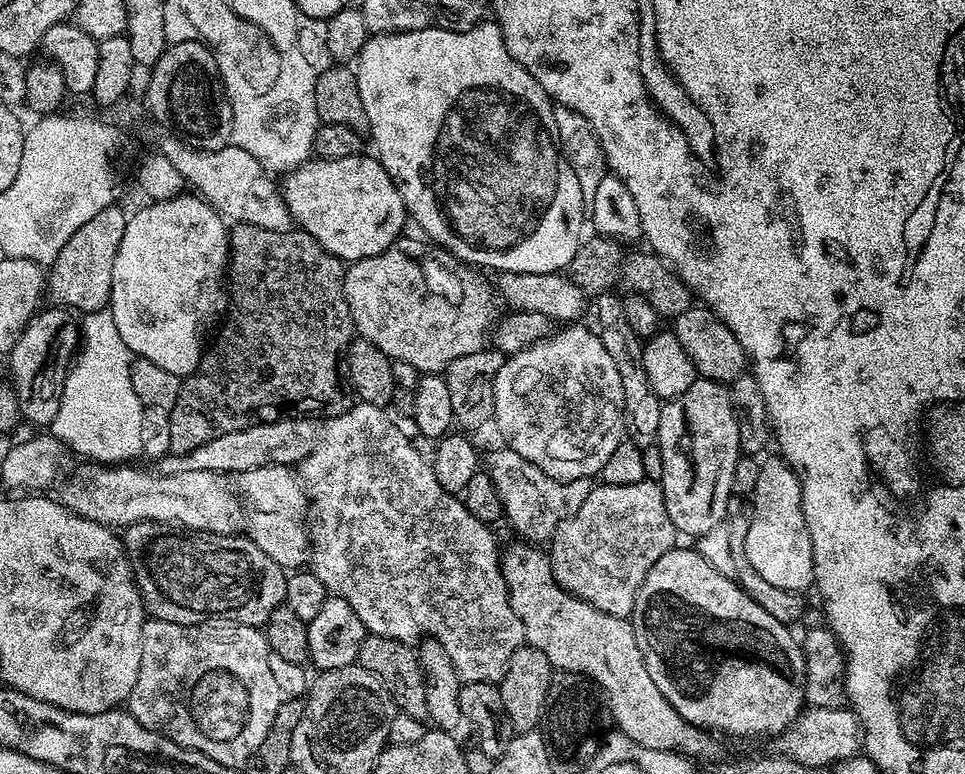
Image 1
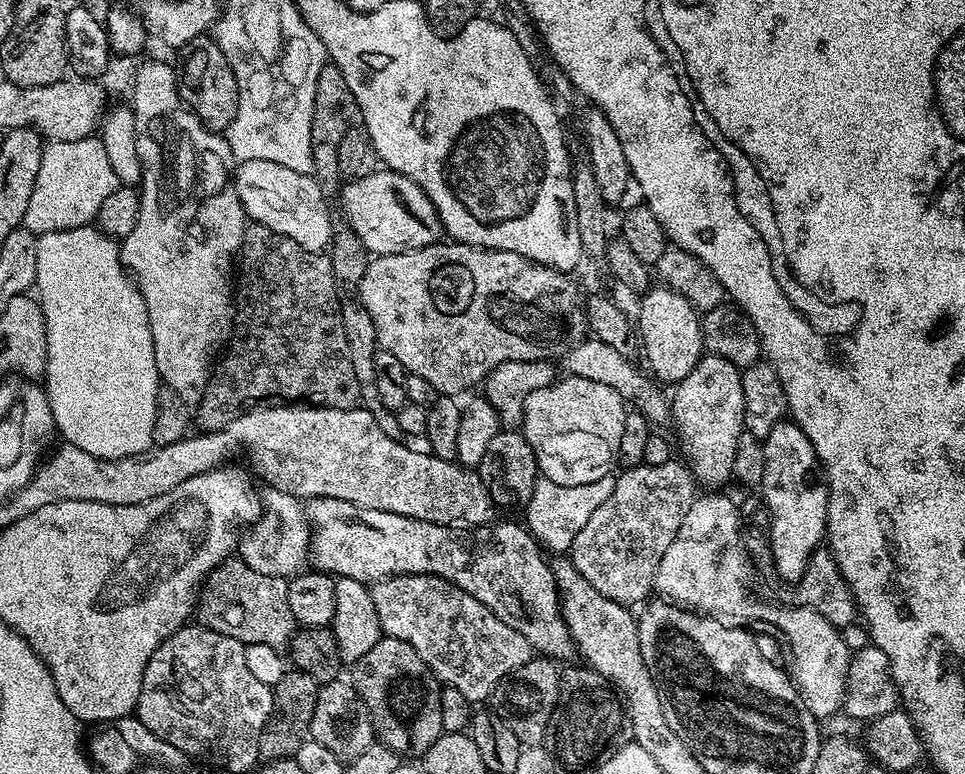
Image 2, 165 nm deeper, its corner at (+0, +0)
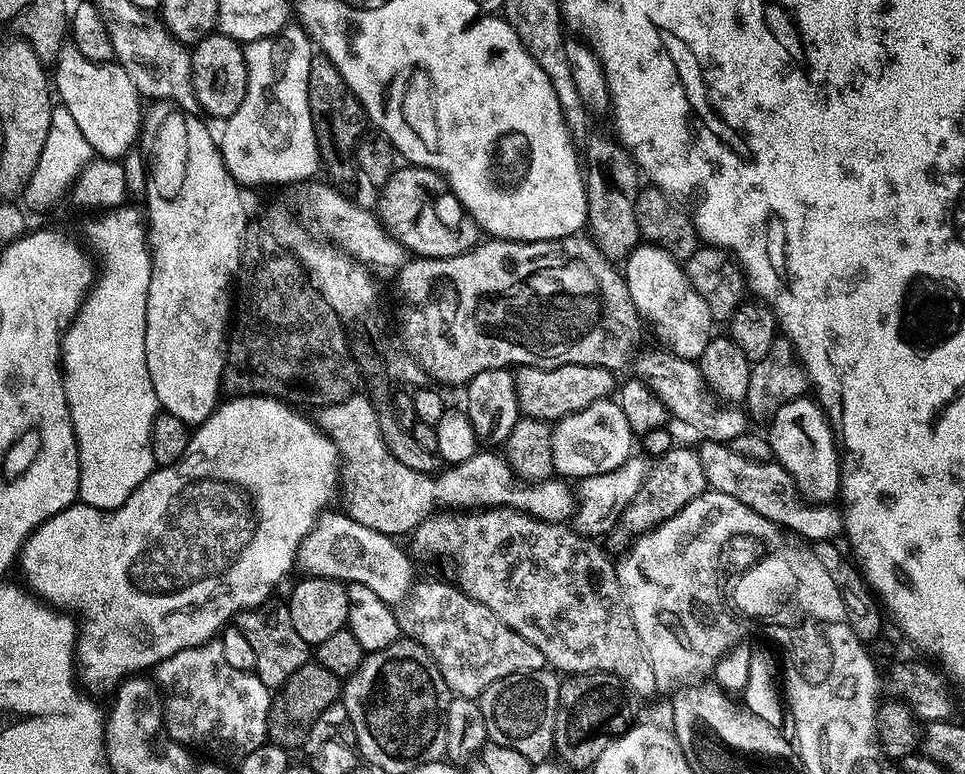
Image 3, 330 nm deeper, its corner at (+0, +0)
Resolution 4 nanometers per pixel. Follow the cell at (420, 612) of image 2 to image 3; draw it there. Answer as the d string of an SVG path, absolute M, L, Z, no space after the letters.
M428 580L425 584L413 583L408 596L395 605L395 609L401 633L415 644L421 644L432 656L449 693L479 698L486 686L498 682L498 678L519 672L539 672L545 667L546 661L538 646L530 646L522 634L510 630L510 626L503 624L486 606L482 606L482 602L461 592L455 583L443 584L440 580Z

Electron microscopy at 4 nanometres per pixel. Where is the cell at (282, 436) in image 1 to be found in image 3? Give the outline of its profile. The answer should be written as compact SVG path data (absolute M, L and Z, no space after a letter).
M357 394L346 402L321 408L318 416L320 431L332 440L336 448L338 500L344 503L342 511L354 518L354 522L370 526L370 530L400 538L403 532L411 533L437 510L513 508L528 513L535 520L551 524L563 524L573 515L574 492L567 479L517 480L503 455L496 453L495 456L492 450L477 451L474 458L445 467L435 475L402 466L402 462L386 450L386 442L382 442L378 414L367 395Z

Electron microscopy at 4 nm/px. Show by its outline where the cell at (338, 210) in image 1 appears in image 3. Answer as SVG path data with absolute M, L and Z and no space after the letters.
M415 166L397 167L384 187L379 189L378 196L380 196L380 201L374 205L374 208L379 215L381 226L401 246L408 249L409 253L415 254L417 257L454 258L458 254L468 252L471 248L476 247L481 239L482 229L476 225L476 221L472 219L469 212L465 212L455 194L448 191L448 183L434 170Z

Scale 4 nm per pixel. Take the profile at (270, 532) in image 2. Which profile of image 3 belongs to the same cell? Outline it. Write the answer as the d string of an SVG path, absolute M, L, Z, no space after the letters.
M321 511L316 518L316 525L300 541L296 550L295 567L297 569L300 567L304 571L301 573L305 577L321 576L341 581L345 585L370 586L370 590L374 590L374 594L378 594L378 598L382 598L382 602L393 606L400 604L412 589L414 577L412 577L412 564L408 561L407 554L396 545L399 543L393 537L382 534L378 530L370 530L370 526L362 526L362 522L354 522L354 518L344 515L343 511L332 511Z

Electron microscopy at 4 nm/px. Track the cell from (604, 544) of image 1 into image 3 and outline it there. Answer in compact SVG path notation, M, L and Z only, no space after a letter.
M673 446L666 455L659 457L649 467L648 476L642 482L638 494L628 503L621 515L619 527L625 528L632 538L651 532L662 522L674 518L678 510L685 508L691 500L698 498L708 488L706 474L702 474L699 451Z

